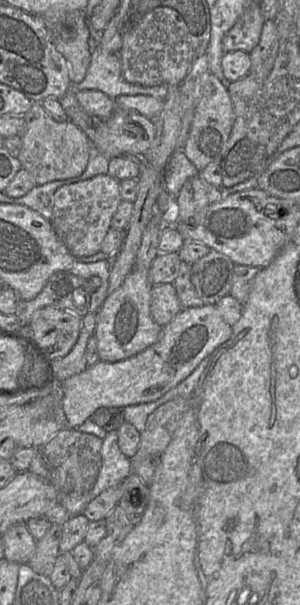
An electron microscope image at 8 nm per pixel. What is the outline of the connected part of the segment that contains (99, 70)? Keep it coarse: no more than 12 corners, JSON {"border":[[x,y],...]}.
{"border":[[98,46],[73,92],[99,90],[111,99],[148,95],[164,99],[168,85],[124,80],[118,53]]}

